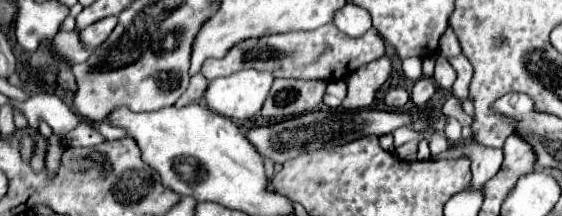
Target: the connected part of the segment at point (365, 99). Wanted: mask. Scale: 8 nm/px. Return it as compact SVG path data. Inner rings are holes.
M389 57L375 59L367 63L367 67L359 67L353 71L347 81L347 97L343 101L343 109L365 109L373 103L375 91L387 81L389 77Z

